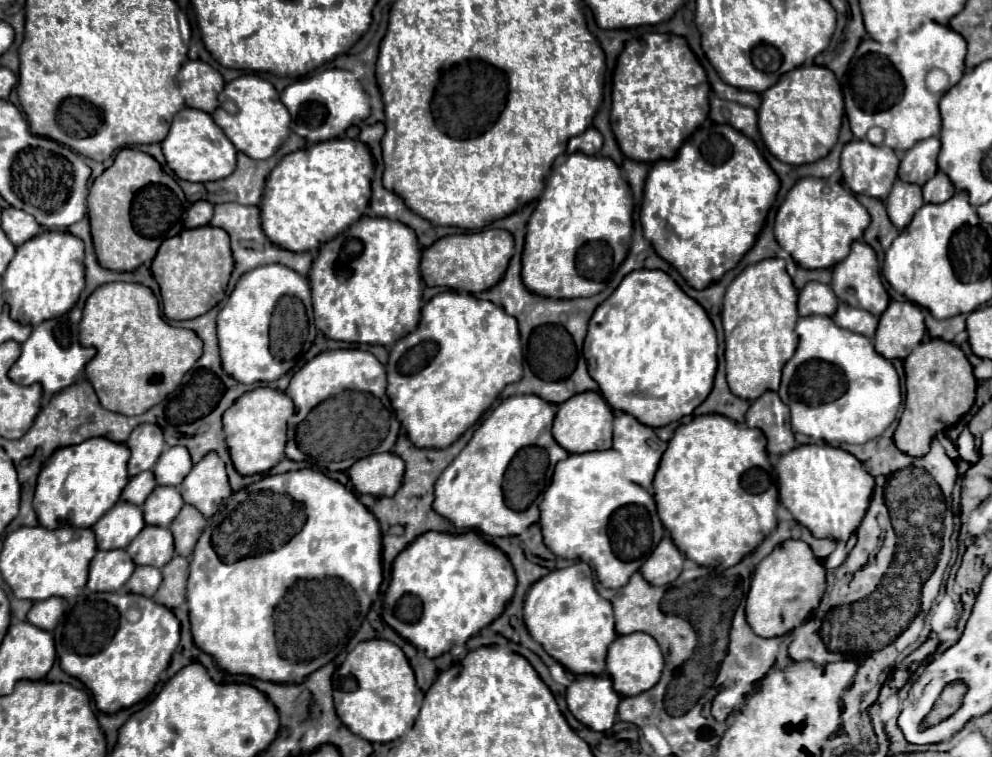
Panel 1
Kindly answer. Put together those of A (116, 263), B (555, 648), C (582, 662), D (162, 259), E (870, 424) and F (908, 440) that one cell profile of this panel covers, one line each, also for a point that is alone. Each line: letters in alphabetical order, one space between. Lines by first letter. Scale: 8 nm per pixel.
A
B C
D
E
F

